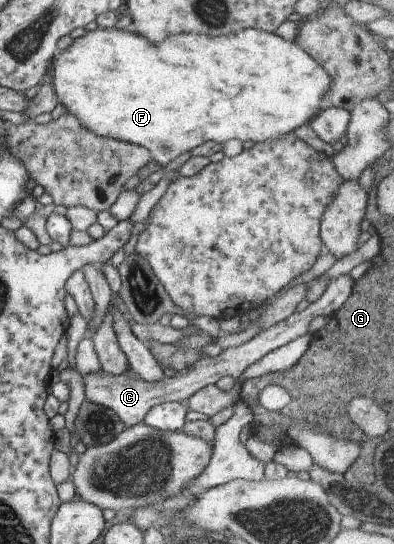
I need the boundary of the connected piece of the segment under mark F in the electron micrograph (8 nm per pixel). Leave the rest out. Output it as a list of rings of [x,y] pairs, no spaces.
[[[91,26],[87,32],[79,38],[75,38],[65,50],[60,50],[57,56],[53,56],[53,60],[48,64],[49,78],[53,75],[53,88],[56,100],[65,109],[64,113],[73,115],[77,122],[89,133],[93,133],[98,137],[113,139],[133,143],[150,152],[151,158],[163,166],[168,164],[173,158],[179,156],[185,150],[191,150],[197,145],[211,141],[220,143],[225,140],[251,140],[251,142],[260,143],[263,141],[272,141],[277,137],[287,137],[289,133],[293,133],[293,128],[300,124],[307,124],[312,121],[312,116],[316,115],[323,108],[323,98],[328,89],[329,82],[333,82],[333,78],[325,72],[325,68],[321,66],[315,59],[310,58],[309,54],[301,46],[297,46],[297,42],[285,42],[283,38],[279,38],[275,34],[268,32],[266,29],[245,29],[241,30],[241,34],[227,34],[227,36],[203,36],[203,34],[173,34],[169,38],[165,38],[163,42],[159,42],[157,46],[145,42],[145,38],[141,38],[139,34],[131,34],[127,30],[115,30]]]

